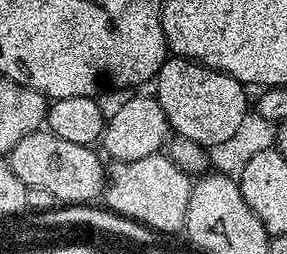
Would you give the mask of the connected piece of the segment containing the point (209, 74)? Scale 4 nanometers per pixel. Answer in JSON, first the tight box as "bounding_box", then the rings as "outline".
{"bounding_box":[153,56,249,146],"outline":[[[171,56],[163,61],[153,87],[172,129],[178,135],[204,146],[229,141],[237,134],[241,120],[249,113],[248,89],[243,83],[216,68],[207,68],[182,56]]]}

